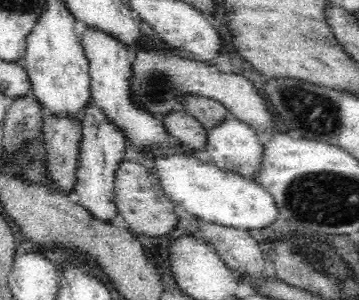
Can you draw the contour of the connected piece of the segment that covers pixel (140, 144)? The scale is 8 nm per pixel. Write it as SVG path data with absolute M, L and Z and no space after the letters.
M87 26L87 29L83 31L83 48L85 54L87 54L87 60L89 61L90 70L90 84L91 94L93 102L97 103L97 106L101 107L111 117L112 121L115 121L120 128L124 130L124 134L127 137L127 141L130 140L132 145L139 150L149 149L153 146L169 146L173 145L173 138L170 133L165 129L163 120L149 115L149 112L145 110L139 110L137 105L130 98L130 76L132 73L131 61L127 57L129 53L129 46L125 42L121 42L121 39L115 38L113 34L109 34L108 30L101 30L95 26Z

